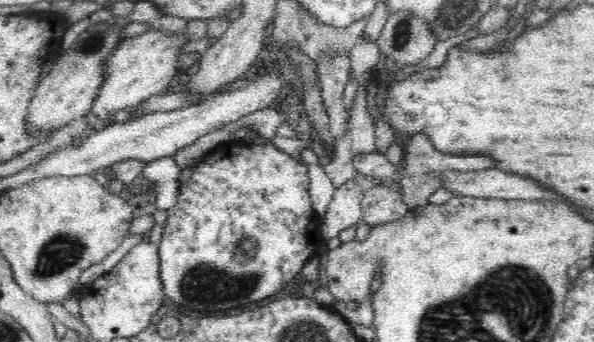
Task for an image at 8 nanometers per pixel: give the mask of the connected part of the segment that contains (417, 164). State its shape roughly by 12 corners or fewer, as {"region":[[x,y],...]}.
{"region":[[426,134],[406,142],[401,194],[408,208],[429,204],[448,170],[496,167],[478,154],[445,154]]}

